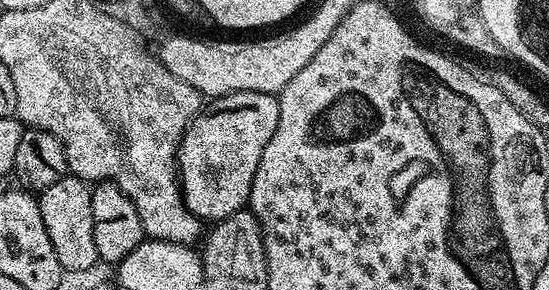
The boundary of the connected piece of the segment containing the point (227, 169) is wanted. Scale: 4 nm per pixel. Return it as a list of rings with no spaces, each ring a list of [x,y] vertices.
[[[245,90],[214,97],[208,104],[211,105],[194,116],[185,130],[177,167],[183,203],[200,220],[218,222],[248,207],[261,154],[269,146],[273,130],[277,130],[279,97],[270,92]]]

